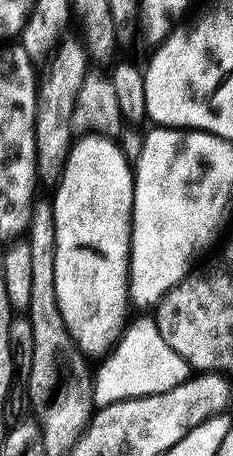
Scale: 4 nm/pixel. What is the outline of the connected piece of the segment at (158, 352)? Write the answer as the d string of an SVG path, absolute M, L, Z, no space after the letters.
M132 326L126 327L121 339L100 361L102 364L98 368L96 365L93 377L94 405L104 406L120 400L136 400L138 396L163 394L189 379L191 375L189 364L175 350L167 346L155 326L149 330L150 332L140 332Z

